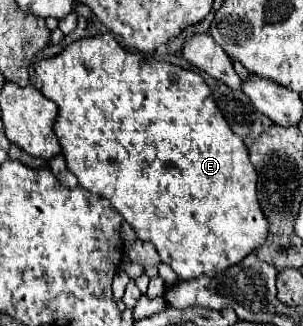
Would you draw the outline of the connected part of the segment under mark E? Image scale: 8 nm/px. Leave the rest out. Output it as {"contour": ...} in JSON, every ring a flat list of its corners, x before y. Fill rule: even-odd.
{"contour":[[106,33,106,35,96,35,96,37,74,41,60,55,56,55,52,59,38,61,36,63,36,77,40,81,40,91,50,101,54,101,60,109,54,129,56,129,56,137,62,145,62,155,68,163,68,169,76,175,78,185,84,187,86,191,94,193,94,195,108,199,114,205,114,209,130,223,130,227,136,231,138,239,150,241,156,247,162,263,170,265,182,281,196,279,202,273,208,277,214,277,214,275,226,271,228,267,240,263,244,257,254,253,266,241,270,223,268,223,268,217,264,215,264,211,258,203,258,173,256,173,254,165,250,163,248,149,246,149,244,141,232,133,230,125,220,115,220,111,214,103,210,87,206,85,206,81,198,73,182,69,182,67,166,63,166,61,144,57,140,53,130,53,130,51,122,49,110,33]]}

